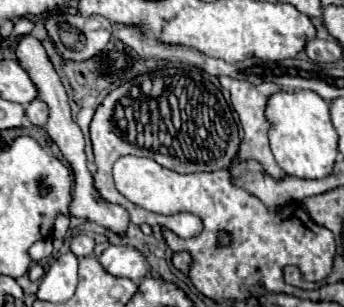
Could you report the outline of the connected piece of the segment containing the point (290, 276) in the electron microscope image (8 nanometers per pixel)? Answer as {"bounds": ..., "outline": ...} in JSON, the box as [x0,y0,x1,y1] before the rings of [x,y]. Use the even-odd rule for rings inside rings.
{"bounds":[284,268,312,290],"outline":[[[284,268],[284,280],[286,280],[288,284],[292,284],[292,286],[306,288],[306,290],[312,286],[310,282],[302,280],[302,274],[300,274],[300,272],[296,272],[296,268]]]}

